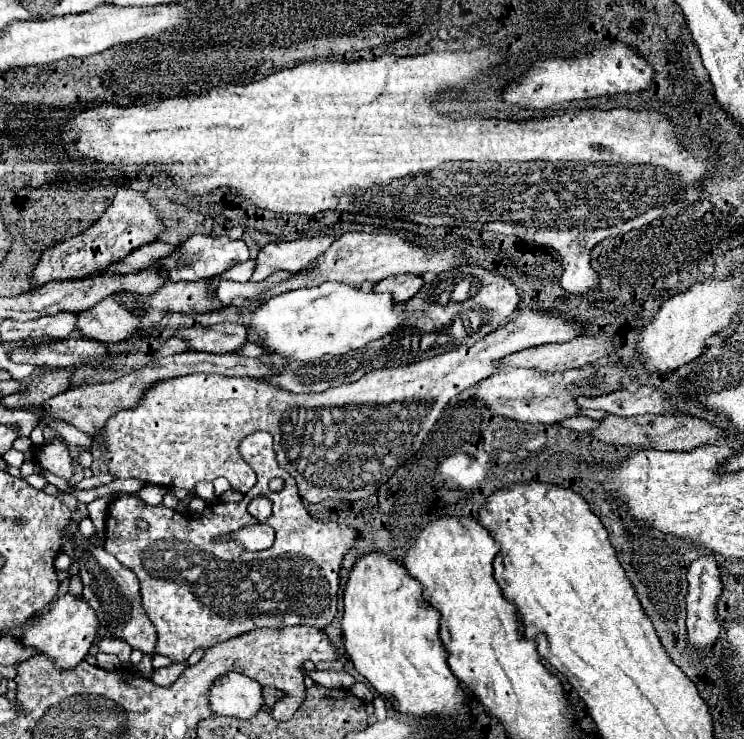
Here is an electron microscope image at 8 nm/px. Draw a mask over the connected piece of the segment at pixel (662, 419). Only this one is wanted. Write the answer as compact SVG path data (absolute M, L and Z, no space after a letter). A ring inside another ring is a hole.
M608 414L600 420L600 426L594 428L592 432L588 432L590 436L606 442L606 444L624 444L624 446L640 446L640 448L656 448L656 450L674 450L674 452L688 452L696 446L720 440L724 434L720 428L716 428L714 424L702 420L702 418L692 418L692 416L660 416L660 414L644 414L644 416L632 416L632 418L624 418L624 416L616 416L616 414Z

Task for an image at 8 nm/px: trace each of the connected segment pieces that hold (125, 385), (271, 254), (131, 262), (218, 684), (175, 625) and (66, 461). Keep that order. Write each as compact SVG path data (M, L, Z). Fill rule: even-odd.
M182 352L182 354L174 354L174 356L168 356L168 358L162 358L162 360L154 360L150 362L148 366L136 370L136 372L130 372L126 376L122 376L120 380L114 380L114 382L108 382L108 384L84 384L84 386L78 386L78 388L72 388L72 390L66 390L54 398L50 398L48 402L44 402L44 406L40 406L40 410L48 416L56 416L64 422L70 422L74 424L78 430L82 430L86 436L90 438L96 438L102 430L102 426L106 424L108 416L116 414L118 410L126 410L126 408L132 408L138 398L152 386L156 384L158 380L168 380L168 378L176 378L176 376L186 376L186 374L192 374L192 372L206 372L206 374L218 374L218 376L250 376L250 378L264 378L268 374L276 374L278 370L284 368L284 364L288 364L286 358L282 356L276 356L276 354L270 354L272 362L274 362L274 368L268 368L264 366L260 360L250 360L250 358L244 358L244 356L238 356L238 354L206 354L206 352Z
M324 236L324 238L304 238L296 242L266 244L256 256L256 268L250 280L252 282L266 280L270 274L278 270L300 272L312 260L316 260L334 240L336 240L334 236Z
M152 242L148 246L140 246L140 250L132 250L128 258L120 258L120 262L114 262L112 266L108 266L108 270L102 270L102 272L104 274L106 272L108 274L128 274L134 270L152 268L158 258L164 258L164 254L170 254L172 250L176 250L176 246L164 244L164 242Z
M230 672L212 684L208 704L218 716L252 718L264 704L262 686L244 674Z
M256 432L242 440L240 444L242 458L254 468L258 482L256 486L244 496L242 502L212 502L208 504L200 514L198 512L176 512L166 506L150 506L140 500L136 494L120 494L108 510L106 516L106 542L104 550L108 550L112 556L118 558L120 564L130 568L140 582L140 594L142 594L142 606L156 626L158 642L156 652L168 656L172 662L186 662L188 656L194 650L208 650L220 642L226 642L228 638L246 634L256 628L288 628L288 626L312 626L312 628L326 628L338 610L338 586L340 586L340 568L346 552L352 548L354 540L358 538L356 530L338 524L338 522L322 522L314 520L298 494L294 478L282 470L276 462L276 454L272 448L272 436L268 432ZM272 478L282 478L284 488L278 492L272 492L268 488L268 482ZM256 496L268 496L274 504L272 516L266 520L268 526L274 528L276 540L274 546L266 550L264 556L252 556L258 552L248 552L242 546L238 546L234 540L228 540L224 544L216 542L216 536L230 536L232 532L248 526L258 524L258 520L246 510L248 502ZM142 518L150 524L148 530L140 530L136 526L136 520ZM228 544L232 548L238 548L234 556L228 556Z
M60 438L34 448L34 462L64 480L70 480L74 474L74 458Z

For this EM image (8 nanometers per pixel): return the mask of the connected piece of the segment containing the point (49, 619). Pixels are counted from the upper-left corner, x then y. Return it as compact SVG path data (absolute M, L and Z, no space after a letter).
M66 594L66 596L58 596L54 600L52 608L46 614L42 614L40 618L36 618L18 636L18 640L24 646L34 648L38 654L48 656L58 670L72 670L84 660L90 646L94 642L98 642L96 630L98 630L98 618L96 618L94 610L86 604L86 600L84 598L76 600L72 594Z

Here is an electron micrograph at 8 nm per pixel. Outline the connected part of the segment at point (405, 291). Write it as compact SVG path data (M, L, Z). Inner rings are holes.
M404 274L404 276L390 276L380 280L374 286L374 292L390 292L392 298L396 298L396 302L406 302L408 298L412 298L420 288L422 288L422 278L420 276L412 276L412 274Z

